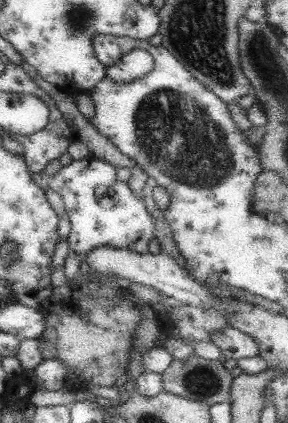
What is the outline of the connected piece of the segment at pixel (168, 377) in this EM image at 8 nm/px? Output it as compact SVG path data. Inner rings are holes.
M193 354L186 360L174 358L169 366L161 373L162 391L179 395L184 399L204 402L208 406L214 403L230 401L229 387L232 383L228 364L221 364L218 360L206 360Z

